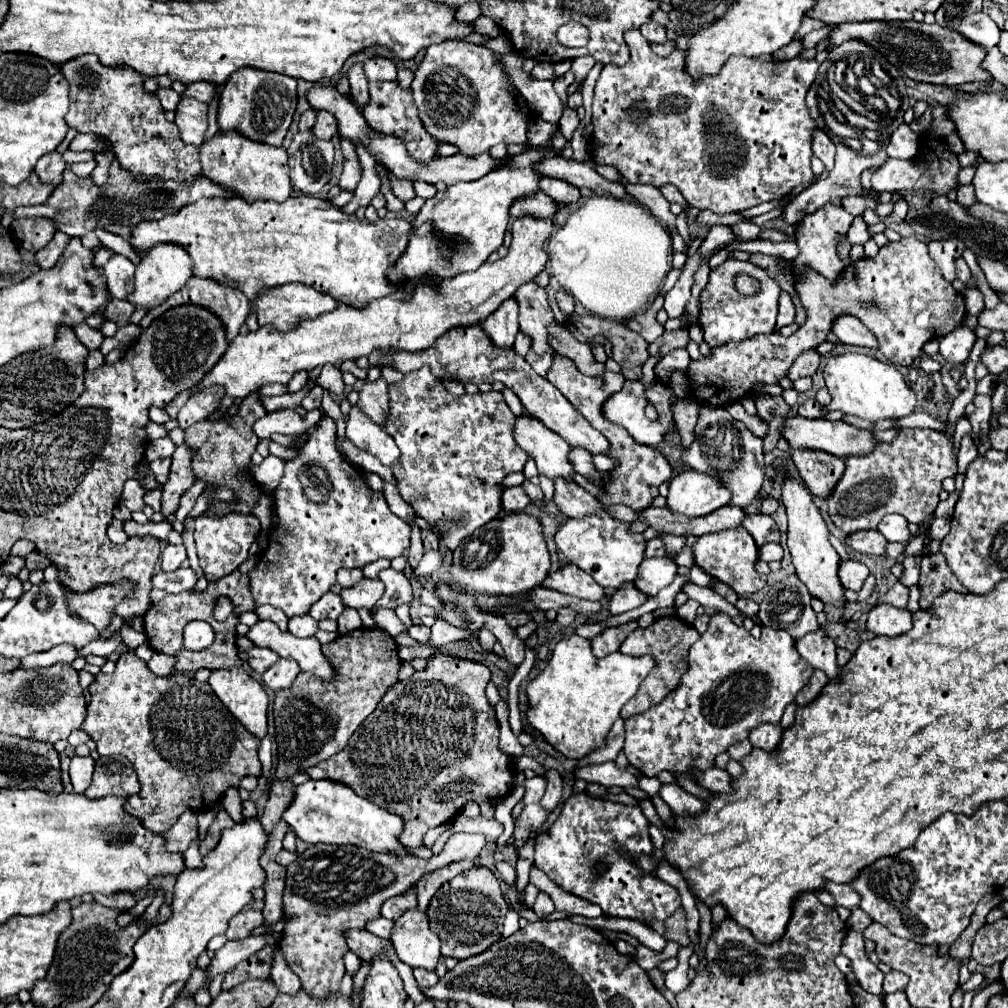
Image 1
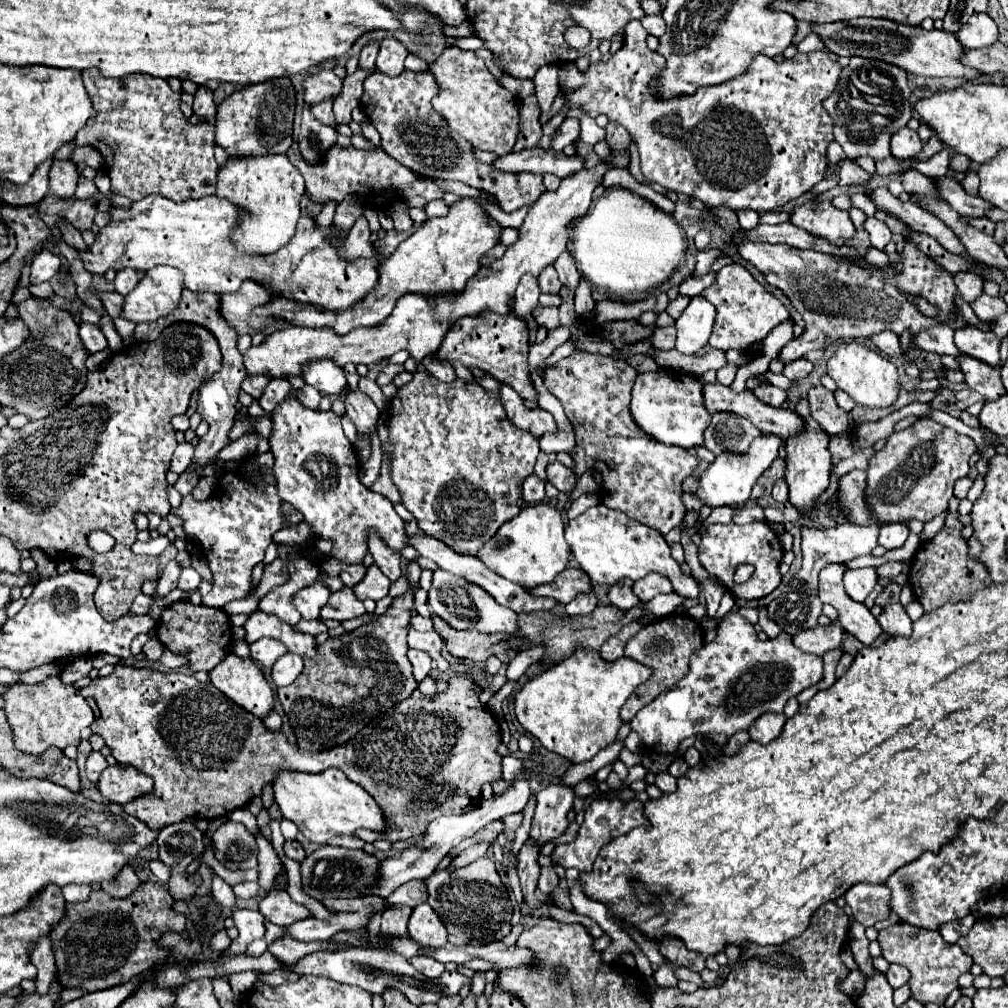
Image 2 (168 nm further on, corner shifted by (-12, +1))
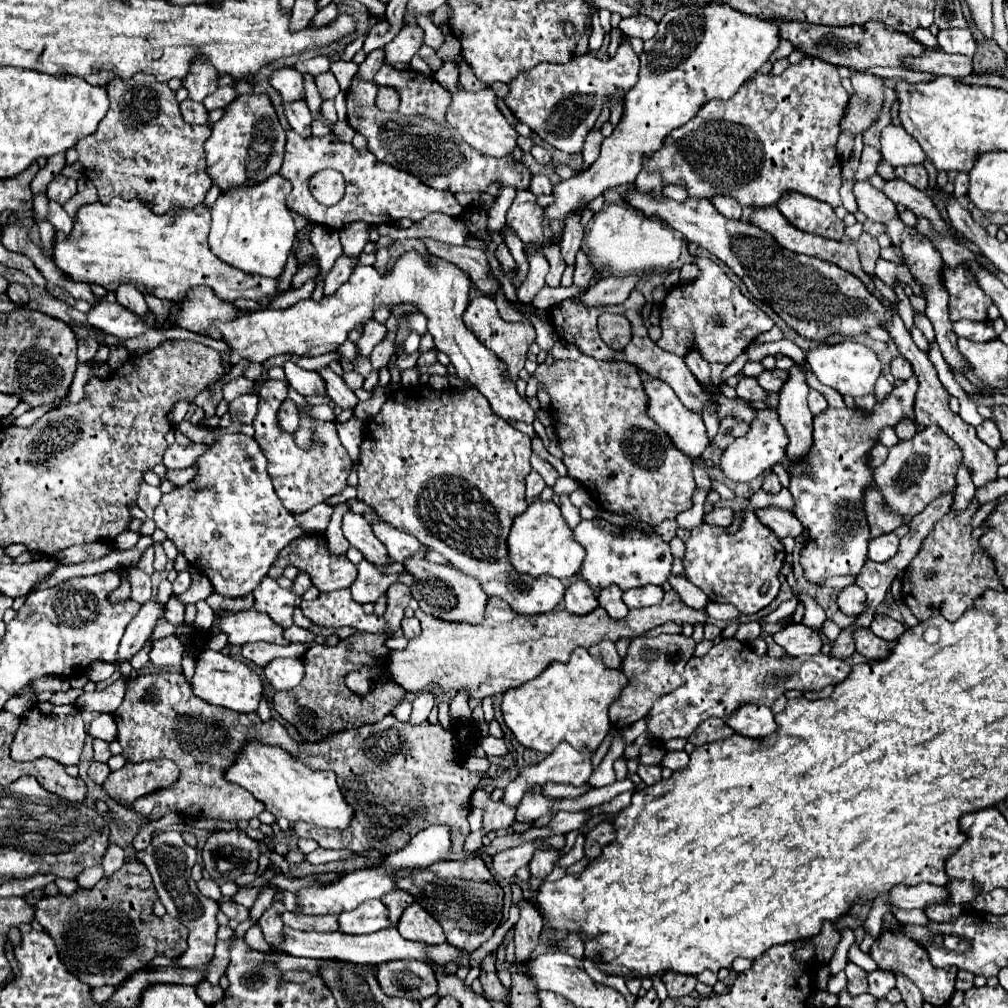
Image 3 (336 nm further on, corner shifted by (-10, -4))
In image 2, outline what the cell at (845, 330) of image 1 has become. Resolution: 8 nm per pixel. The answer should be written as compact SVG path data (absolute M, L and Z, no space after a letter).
M882 331L882 333L878 333L878 335L874 335L874 337L870 337L874 343L876 343L876 347L882 351L882 353L886 353L888 357L900 357L902 355L902 349L900 349L900 341L898 341L898 335L896 333L892 333L892 331Z

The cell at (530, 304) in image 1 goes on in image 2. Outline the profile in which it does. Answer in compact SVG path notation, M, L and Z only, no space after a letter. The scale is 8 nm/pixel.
M548 265L548 267L540 273L538 281L540 281L542 293L558 293L558 291L562 289L562 283L560 283L560 279L558 279L558 275L556 275L554 265Z

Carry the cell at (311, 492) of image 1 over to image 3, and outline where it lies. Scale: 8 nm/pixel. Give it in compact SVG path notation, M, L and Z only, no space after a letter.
M266 380L262 384L262 390L258 390L258 396L260 396L258 414L252 422L256 430L254 438L258 440L262 452L268 458L274 490L282 498L284 508L294 514L302 514L310 510L314 504L340 494L346 488L346 478L348 478L352 460L338 438L336 422L334 420L324 422L314 418L314 438L310 440L308 448L300 448L294 442L294 434L288 434L278 426L278 412L282 402L286 400L286 382Z

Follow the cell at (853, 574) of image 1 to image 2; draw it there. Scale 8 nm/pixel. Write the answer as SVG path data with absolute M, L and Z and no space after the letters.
M872 567L854 569L854 571L844 573L844 589L846 589L848 597L852 597L854 601L860 601L860 603L864 603L864 599L870 595L876 581L878 581L878 575L876 575L876 569L872 569Z

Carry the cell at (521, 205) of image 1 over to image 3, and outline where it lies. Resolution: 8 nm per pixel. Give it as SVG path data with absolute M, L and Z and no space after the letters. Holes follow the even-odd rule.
M384 64L372 82L354 76L346 94L346 104L350 126L366 136L368 150L380 162L404 170L432 188L448 190L452 194L486 192L490 184L496 184L498 188L514 188L516 192L530 188L532 172L526 164L506 162L506 158L482 156L446 124L444 116L450 104L450 92L442 88L432 76L424 76L410 68L396 70ZM378 86L396 88L400 96L400 108L396 112L384 112L376 106Z

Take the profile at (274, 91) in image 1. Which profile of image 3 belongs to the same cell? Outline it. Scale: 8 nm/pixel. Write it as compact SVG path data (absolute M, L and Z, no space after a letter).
M242 94L230 102L224 108L224 116L212 124L212 136L204 144L208 172L222 190L258 184L280 170L284 146L286 132L278 122L272 100L266 94Z

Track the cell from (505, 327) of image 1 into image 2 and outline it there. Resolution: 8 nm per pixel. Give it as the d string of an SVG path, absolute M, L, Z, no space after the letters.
M524 275L524 279L520 279L520 287L516 289L516 295L514 295L516 297L516 307L514 307L516 317L524 319L526 315L530 315L530 311L538 303L538 295L540 295L538 277Z

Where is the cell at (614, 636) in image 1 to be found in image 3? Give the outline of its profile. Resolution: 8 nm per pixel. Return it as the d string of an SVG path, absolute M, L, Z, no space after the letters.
M604 640L604 642L596 644L596 646L590 646L588 652L590 652L592 658L604 662L606 668L620 668L620 662L622 662L622 660L620 660L620 656L618 656L618 652L616 652L614 642Z

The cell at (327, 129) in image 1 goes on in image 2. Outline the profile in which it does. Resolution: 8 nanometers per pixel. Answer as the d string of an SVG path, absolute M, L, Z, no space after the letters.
M358 67L352 75L346 75L344 85L340 95L334 99L334 115L336 115L336 123L350 123L350 113L352 109L358 105L360 95L362 95L362 83L364 79L374 73L374 71L364 71L362 67Z

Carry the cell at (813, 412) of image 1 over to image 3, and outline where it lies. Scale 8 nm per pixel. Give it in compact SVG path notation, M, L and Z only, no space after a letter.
M810 390L808 406L810 406L810 412L812 412L812 414L822 414L822 412L828 408L828 402L826 402L826 398L824 398L820 392Z

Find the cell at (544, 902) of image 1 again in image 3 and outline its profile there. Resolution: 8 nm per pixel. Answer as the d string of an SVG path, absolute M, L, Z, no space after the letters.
M542 850L542 852L536 852L534 854L534 860L528 864L528 868L530 868L530 874L534 876L534 878L546 878L550 872L552 872L552 868L554 868L554 862L560 858L560 854L558 854L558 850Z

